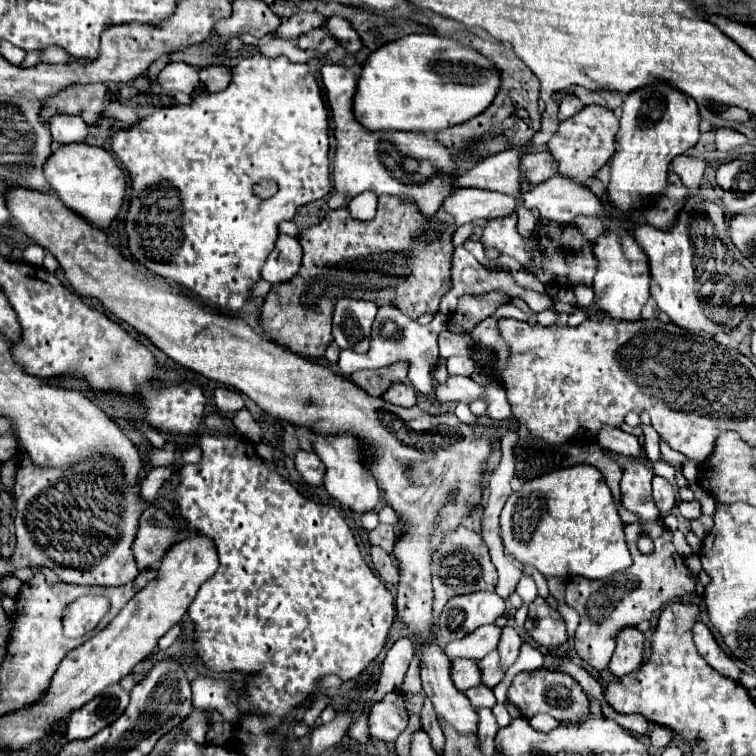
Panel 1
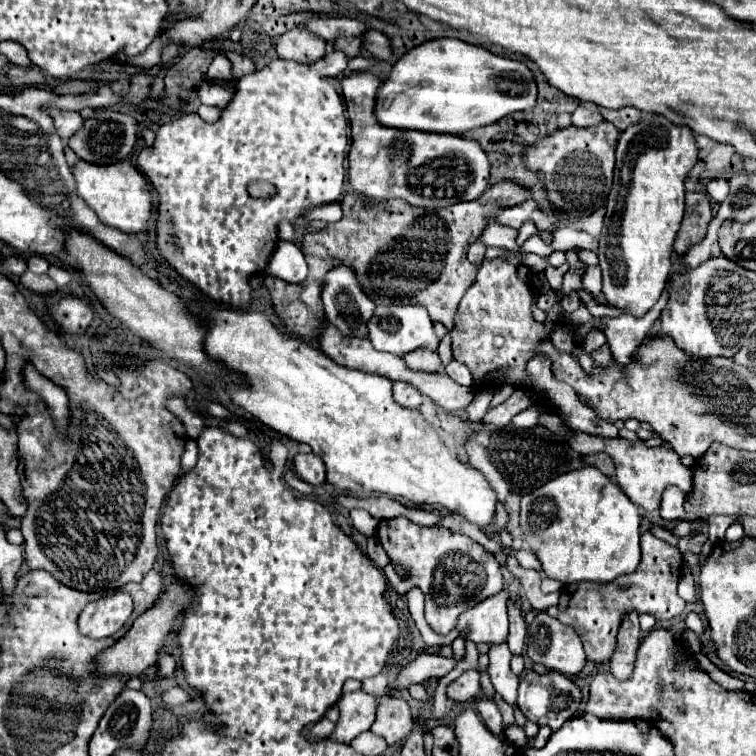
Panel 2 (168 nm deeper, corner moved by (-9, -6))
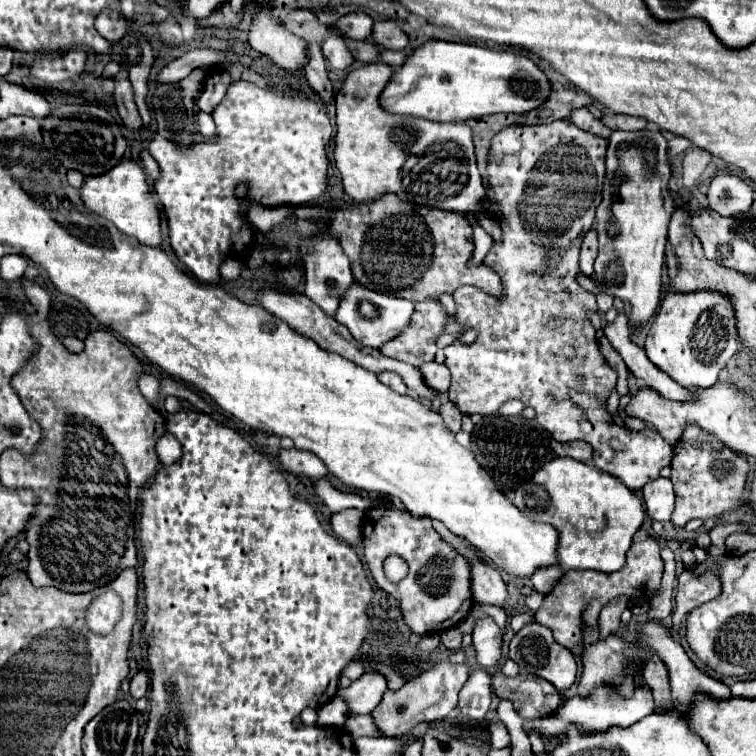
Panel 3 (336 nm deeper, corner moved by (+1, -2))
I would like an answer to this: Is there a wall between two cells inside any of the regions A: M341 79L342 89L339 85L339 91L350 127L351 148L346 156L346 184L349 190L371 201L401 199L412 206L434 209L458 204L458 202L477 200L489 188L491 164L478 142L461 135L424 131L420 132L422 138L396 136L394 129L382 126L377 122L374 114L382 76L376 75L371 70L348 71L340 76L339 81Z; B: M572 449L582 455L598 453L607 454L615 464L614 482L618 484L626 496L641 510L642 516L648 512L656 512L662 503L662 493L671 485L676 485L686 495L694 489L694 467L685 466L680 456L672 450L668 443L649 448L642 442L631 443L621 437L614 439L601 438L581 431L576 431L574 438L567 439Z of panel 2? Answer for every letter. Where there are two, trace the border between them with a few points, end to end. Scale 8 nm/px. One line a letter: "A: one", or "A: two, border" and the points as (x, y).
A: one
B: one

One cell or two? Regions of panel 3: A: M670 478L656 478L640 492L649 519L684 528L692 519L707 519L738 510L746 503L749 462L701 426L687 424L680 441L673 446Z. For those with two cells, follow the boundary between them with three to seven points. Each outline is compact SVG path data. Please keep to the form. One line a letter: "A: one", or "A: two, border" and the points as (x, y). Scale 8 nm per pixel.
A: two, border (668, 479), (671, 481), (674, 492), (674, 506), (669, 523)

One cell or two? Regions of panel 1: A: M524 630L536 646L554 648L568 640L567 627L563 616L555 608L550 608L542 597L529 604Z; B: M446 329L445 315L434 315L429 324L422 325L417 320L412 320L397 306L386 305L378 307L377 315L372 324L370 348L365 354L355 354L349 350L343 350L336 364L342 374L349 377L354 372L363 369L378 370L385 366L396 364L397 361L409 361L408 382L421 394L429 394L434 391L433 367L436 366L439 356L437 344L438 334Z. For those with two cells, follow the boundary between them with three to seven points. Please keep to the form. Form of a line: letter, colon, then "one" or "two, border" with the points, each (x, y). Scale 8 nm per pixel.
A: one
B: one

